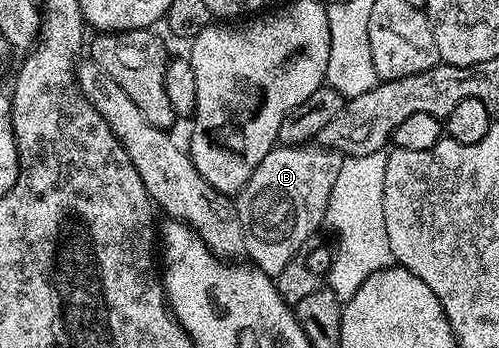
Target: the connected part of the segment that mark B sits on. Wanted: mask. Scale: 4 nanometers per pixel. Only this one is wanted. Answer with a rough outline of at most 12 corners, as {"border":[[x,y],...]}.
{"border":[[276,145],[237,195],[272,277],[324,226],[344,156]]}

